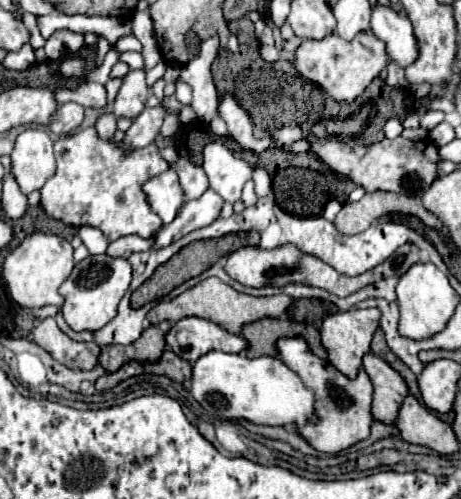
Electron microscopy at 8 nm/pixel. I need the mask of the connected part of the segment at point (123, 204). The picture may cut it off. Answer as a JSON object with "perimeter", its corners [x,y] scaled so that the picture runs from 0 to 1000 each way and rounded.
{"perimeter":[[[189,257],[189,261],[158,265],[141,277],[128,277],[119,285],[119,321],[124,321],[124,345],[89,377],[89,413],[93,413],[102,433],[132,441],[132,445],[163,453],[163,457],[171,457],[171,453],[215,457],[223,465],[223,473],[232,477],[232,485],[245,485],[271,469],[297,469],[306,477],[332,477],[349,461],[354,445],[328,421],[319,393],[310,385],[315,365],[323,365],[328,357],[367,341],[367,325],[345,309],[345,297],[336,289],[271,305],[267,285],[219,281],[202,257]]]}

